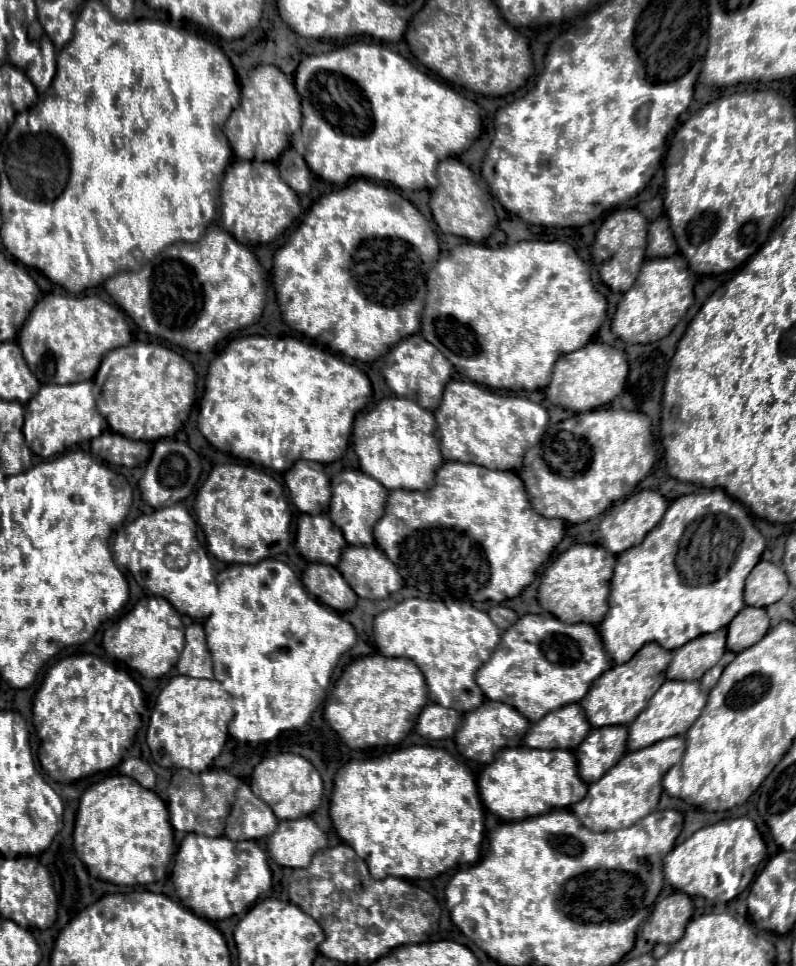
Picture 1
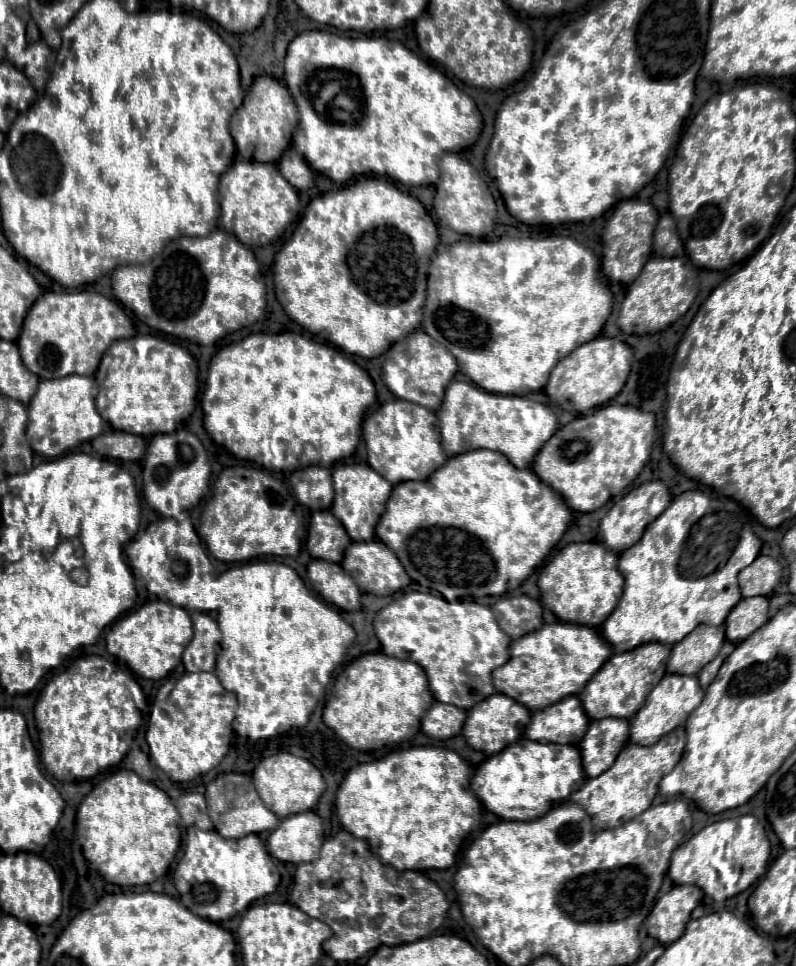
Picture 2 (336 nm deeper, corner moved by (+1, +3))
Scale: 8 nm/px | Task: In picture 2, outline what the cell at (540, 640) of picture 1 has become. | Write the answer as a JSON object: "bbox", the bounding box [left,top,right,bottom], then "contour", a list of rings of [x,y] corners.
{"bbox":[492,622,612,712],"contour":[[[554,622],[544,624],[542,628],[512,640],[510,658],[504,666],[492,672],[494,688],[500,694],[506,694],[520,704],[526,704],[528,710],[536,712],[556,704],[558,700],[580,694],[586,682],[594,672],[612,656],[612,648],[602,640],[590,626]]]}

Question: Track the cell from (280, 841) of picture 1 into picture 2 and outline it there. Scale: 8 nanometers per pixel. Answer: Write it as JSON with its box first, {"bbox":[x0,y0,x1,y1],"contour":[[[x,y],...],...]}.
{"bbox":[266,811,324,864],"contour":[[[315,811],[288,816],[270,834],[266,847],[276,859],[290,864],[312,862],[320,856],[320,846],[324,842],[322,820]]]}

